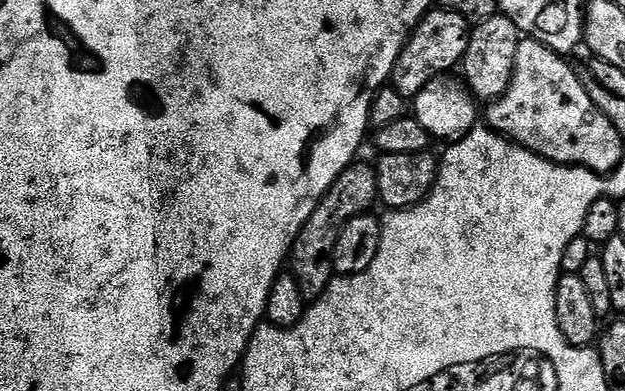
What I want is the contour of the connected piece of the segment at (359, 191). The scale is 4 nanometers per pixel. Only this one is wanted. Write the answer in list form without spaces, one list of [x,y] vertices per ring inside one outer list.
[[[355,161],[333,183],[332,189],[318,203],[315,213],[295,237],[291,252],[291,274],[296,279],[306,301],[316,301],[335,278],[333,250],[341,230],[360,215],[370,214],[377,199],[377,175],[362,161]]]

